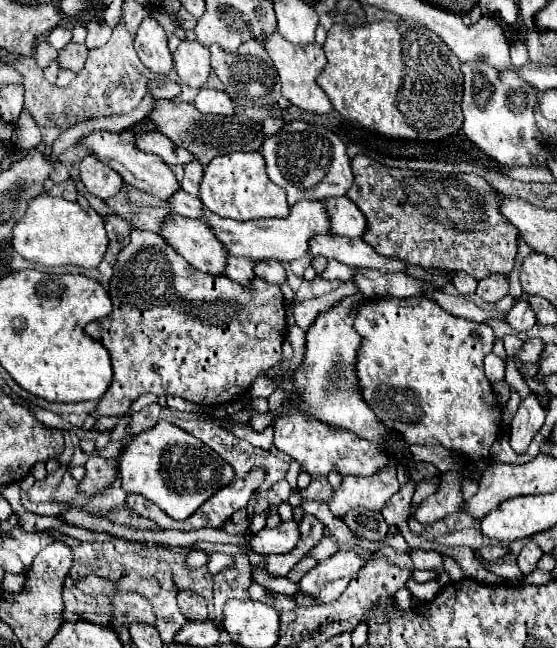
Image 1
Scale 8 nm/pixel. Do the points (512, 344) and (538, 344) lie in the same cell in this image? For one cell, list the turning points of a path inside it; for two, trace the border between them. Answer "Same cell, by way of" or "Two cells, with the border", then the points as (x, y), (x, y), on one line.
Two cells, with the border (514, 356), (523, 347), (524, 337)

